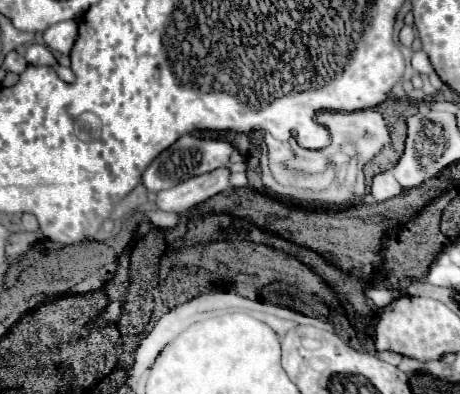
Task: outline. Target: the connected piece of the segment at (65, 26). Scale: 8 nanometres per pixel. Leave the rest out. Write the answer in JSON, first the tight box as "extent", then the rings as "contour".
{"extent":[43,21,77,55],"contour":[[[61,21],[57,25],[51,25],[43,33],[43,41],[51,51],[69,55],[73,43],[77,39],[77,23],[75,21]]]}

